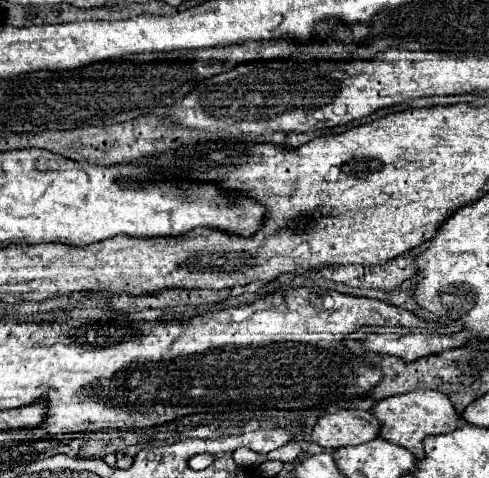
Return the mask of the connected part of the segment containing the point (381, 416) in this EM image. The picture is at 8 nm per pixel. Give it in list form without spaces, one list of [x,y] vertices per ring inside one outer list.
[[[413,389],[409,393],[385,397],[385,399],[377,401],[371,411],[373,411],[373,415],[377,415],[377,419],[381,423],[381,437],[395,445],[409,449],[419,461],[425,455],[423,439],[427,435],[455,431],[461,421],[459,413],[453,409],[453,403],[449,401],[449,397],[445,397],[445,393],[433,391],[433,389]]]

